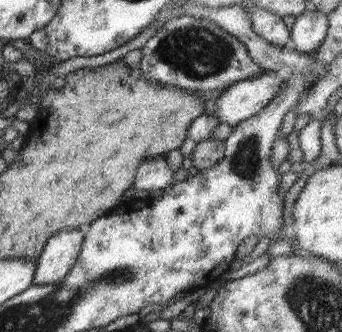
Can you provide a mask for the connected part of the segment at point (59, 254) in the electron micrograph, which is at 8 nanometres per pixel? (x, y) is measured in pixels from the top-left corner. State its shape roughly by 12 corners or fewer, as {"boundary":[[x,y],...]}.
{"boundary":[[85,229],[53,234],[33,284],[61,281],[79,258]]}

